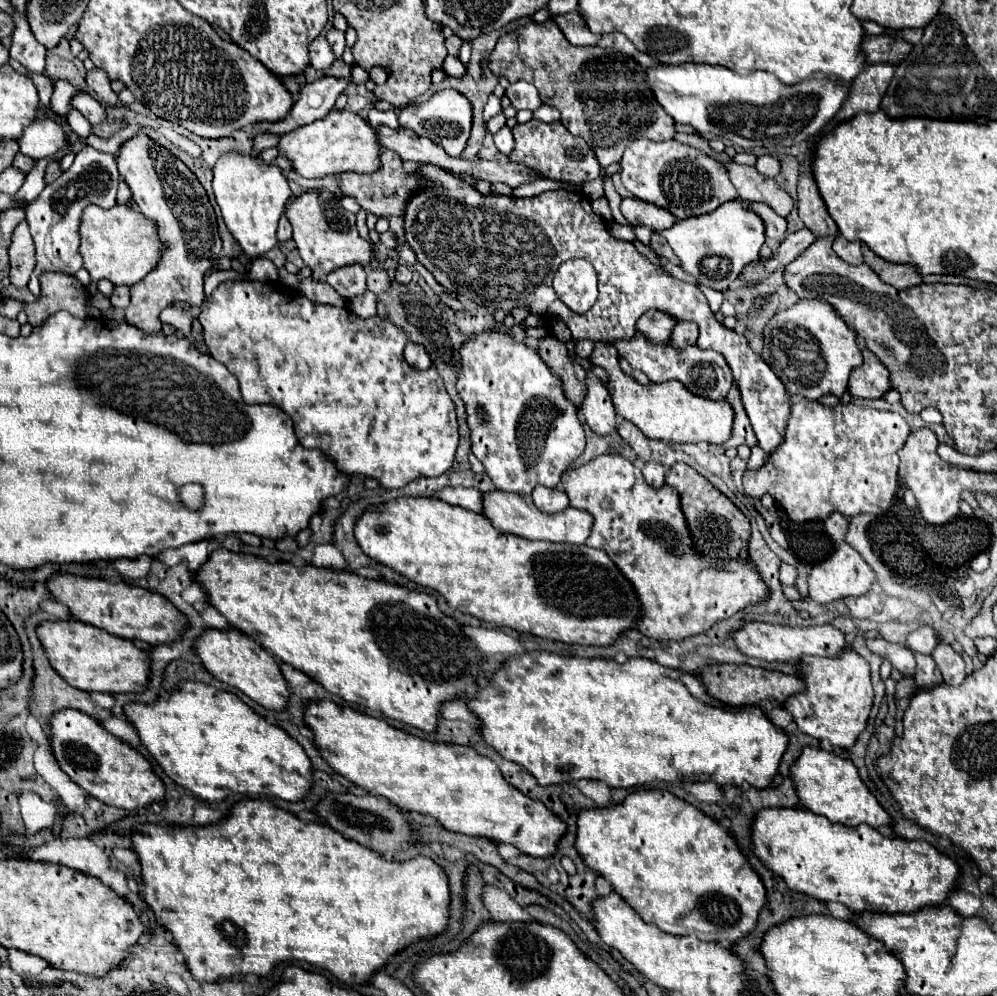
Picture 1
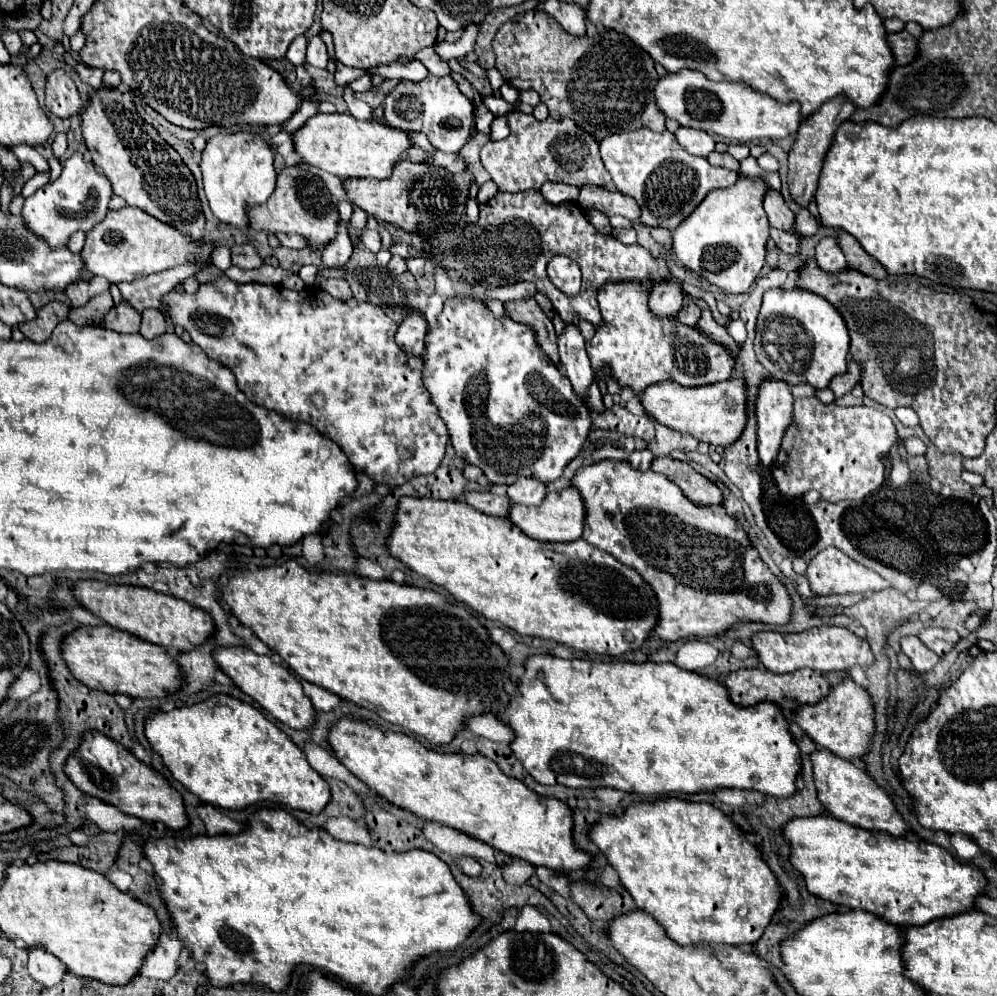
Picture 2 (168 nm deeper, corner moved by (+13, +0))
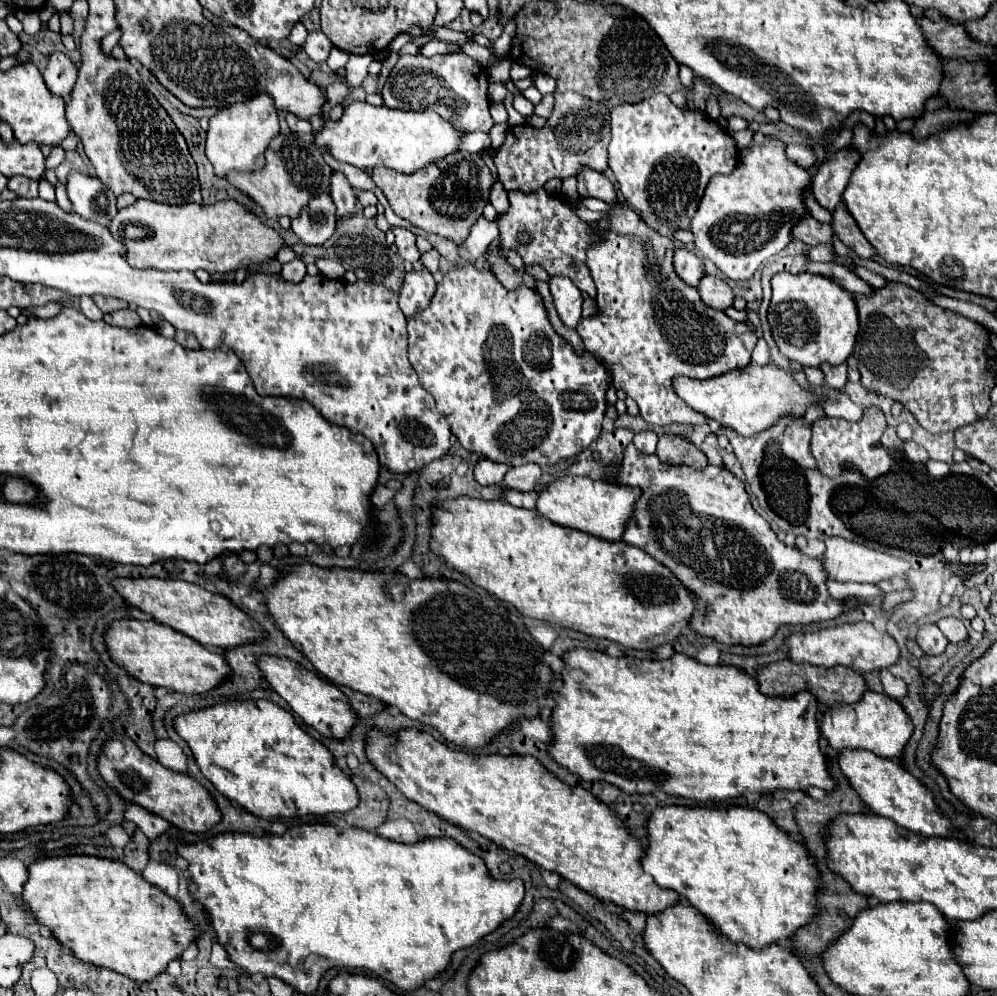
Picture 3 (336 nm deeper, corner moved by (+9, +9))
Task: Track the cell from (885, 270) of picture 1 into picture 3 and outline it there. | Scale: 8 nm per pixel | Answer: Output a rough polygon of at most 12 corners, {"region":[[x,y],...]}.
{"region":[[843,203],[833,211],[833,233],[861,259],[875,249]]}

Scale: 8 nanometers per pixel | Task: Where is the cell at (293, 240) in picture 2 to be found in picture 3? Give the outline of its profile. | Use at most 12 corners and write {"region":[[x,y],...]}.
{"region":[[317,195],[303,215],[291,221],[293,233],[309,245],[335,231],[335,205]]}

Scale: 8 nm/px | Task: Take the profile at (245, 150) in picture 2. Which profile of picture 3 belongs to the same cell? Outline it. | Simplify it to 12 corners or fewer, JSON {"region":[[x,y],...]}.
{"region":[[271,97],[209,119],[205,155],[219,179],[261,171],[279,135]]}

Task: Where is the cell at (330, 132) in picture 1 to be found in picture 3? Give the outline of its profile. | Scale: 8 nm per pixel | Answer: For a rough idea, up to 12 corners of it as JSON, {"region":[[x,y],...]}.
{"region":[[351,103],[315,145],[359,169],[413,173],[457,149],[435,111]]}

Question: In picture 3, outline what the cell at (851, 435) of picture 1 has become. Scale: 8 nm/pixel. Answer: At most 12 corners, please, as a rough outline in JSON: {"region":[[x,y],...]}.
{"region":[[865,409],[859,421],[813,423],[817,469],[837,479],[857,469],[887,475],[893,457],[881,445],[887,417]]}

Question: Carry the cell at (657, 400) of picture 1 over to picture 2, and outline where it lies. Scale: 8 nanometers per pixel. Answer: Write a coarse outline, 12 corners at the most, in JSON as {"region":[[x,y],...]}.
{"region":[[741,378],[697,388],[649,386],[659,424],[715,446],[747,424]]}

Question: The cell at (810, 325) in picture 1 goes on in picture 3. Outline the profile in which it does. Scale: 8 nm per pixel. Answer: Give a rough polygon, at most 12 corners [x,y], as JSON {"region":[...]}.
{"region":[[777,273],[767,319],[803,367],[845,363],[853,295],[829,277]]}

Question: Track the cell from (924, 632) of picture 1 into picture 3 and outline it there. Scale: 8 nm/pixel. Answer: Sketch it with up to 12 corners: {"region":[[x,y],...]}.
{"region":[[943,617],[937,621],[949,643],[967,639],[961,619]]}

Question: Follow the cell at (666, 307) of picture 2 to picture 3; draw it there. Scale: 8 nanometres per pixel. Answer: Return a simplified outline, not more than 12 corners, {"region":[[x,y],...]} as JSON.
{"region":[[677,249],[675,273],[689,287],[699,285],[703,261],[695,253]]}

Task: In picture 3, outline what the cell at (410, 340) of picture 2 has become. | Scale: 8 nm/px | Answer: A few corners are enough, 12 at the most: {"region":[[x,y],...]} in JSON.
{"region":[[427,269],[405,275],[399,307],[407,319],[429,307],[435,279]]}

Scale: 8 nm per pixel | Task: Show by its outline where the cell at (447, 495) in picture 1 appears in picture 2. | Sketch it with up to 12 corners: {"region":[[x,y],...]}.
{"region":[[467,492],[469,506],[489,516],[509,516],[511,500],[493,492]]}

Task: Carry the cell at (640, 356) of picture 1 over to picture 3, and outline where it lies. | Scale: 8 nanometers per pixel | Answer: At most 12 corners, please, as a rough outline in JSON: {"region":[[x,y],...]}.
{"region":[[613,205],[577,333],[647,423],[705,423],[677,375],[747,367],[757,337]]}

